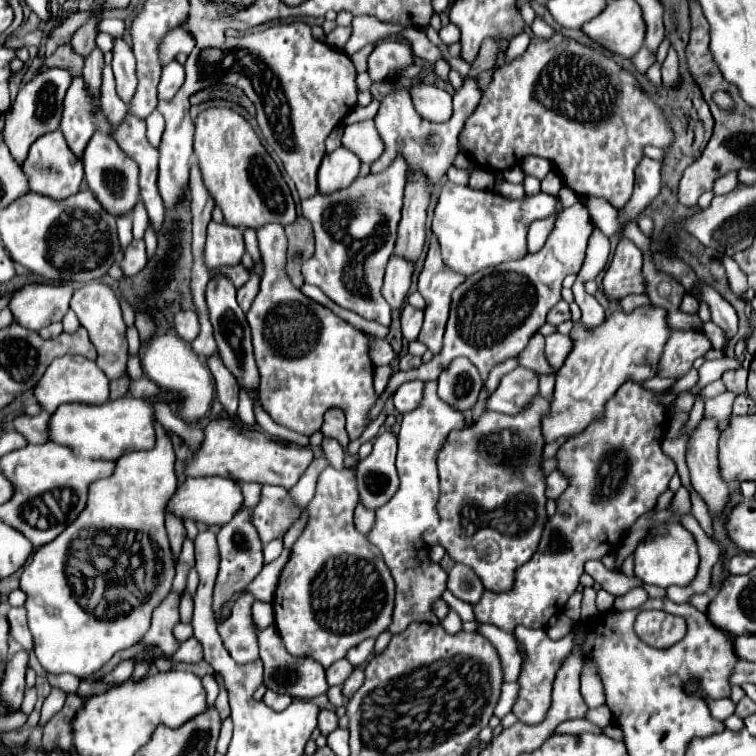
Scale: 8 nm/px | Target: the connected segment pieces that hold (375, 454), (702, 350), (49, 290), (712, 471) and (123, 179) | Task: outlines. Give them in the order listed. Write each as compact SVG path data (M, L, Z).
M386 430L374 440L372 452L366 458L362 458L356 466L356 482L358 482L358 492L364 506L376 510L378 506L386 504L398 490L398 472L396 472L394 460L396 460L396 434Z
M676 330L662 352L658 376L674 376L674 378L684 376L692 368L692 362L704 356L708 350L710 340L704 336L704 332Z
M28 284L20 290L14 290L8 308L14 316L14 322L28 330L42 330L52 322L60 322L68 312L72 298L70 286L52 286L52 284Z
M704 416L698 426L690 432L686 444L686 464L690 470L692 488L708 504L710 512L720 512L728 500L730 488L718 474L718 420Z
M94 134L92 140L88 142L84 156L84 176L88 182L88 188L92 190L92 194L96 196L96 200L104 206L104 210L108 210L108 214L112 214L114 218L120 216L130 216L136 202L140 200L140 186L138 186L138 164L124 154L118 144L108 138L106 134Z

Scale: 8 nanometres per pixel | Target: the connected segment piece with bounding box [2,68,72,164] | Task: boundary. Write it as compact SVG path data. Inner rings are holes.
M44 68L28 84L24 84L22 90L18 92L16 100L12 102L12 106L6 114L6 126L2 130L4 144L8 146L10 154L14 156L14 160L18 164L24 162L32 142L36 142L36 138L40 138L40 134L48 134L48 132L60 128L60 118L62 118L62 110L64 110L62 102L64 102L64 94L66 94L70 82L72 82L72 76L66 68Z

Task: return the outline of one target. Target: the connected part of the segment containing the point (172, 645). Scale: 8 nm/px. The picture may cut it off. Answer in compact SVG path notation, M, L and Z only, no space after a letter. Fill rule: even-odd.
M168 594L164 598L164 602L160 602L160 606L156 606L148 634L144 636L144 640L140 640L142 644L156 644L167 655L174 653L174 650L178 648L178 642L172 636L172 628L180 620L180 616L178 616L178 600L180 599L180 594Z

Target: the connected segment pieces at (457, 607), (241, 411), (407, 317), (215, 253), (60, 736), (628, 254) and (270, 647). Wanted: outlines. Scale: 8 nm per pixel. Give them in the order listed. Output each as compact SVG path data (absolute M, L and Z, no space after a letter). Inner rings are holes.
M449 590L444 592L442 598L448 604L450 610L453 609L460 616L463 622L472 621L475 619L473 606L471 604L456 598Z
M242 390L240 392L240 406L238 406L238 420L248 426L254 428L256 426L256 418L254 418L254 410L252 410L252 402L248 398L248 394Z
M406 304L402 310L402 334L406 340L416 340L422 328L422 310Z
M210 222L208 224L208 236L206 236L206 266L218 268L218 266L234 266L240 262L244 254L244 238L240 228L232 228L230 224L218 224Z
M78 694L66 696L62 710L54 714L44 726L44 736L42 736L44 748L52 748L52 746L60 746L60 748L64 746L66 750L72 748L72 736L74 736L72 722L82 706L84 706L84 700Z
M622 236L618 240L614 260L604 276L604 292L614 300L620 300L628 294L642 294L644 280L640 270L642 270L642 252L634 246L632 240Z
M274 624L260 630L258 644L260 644L260 660L264 662L264 684L274 692L290 694L292 698L314 698L330 688L326 682L326 670L320 666L320 662L316 662L314 658L296 658L288 654Z

